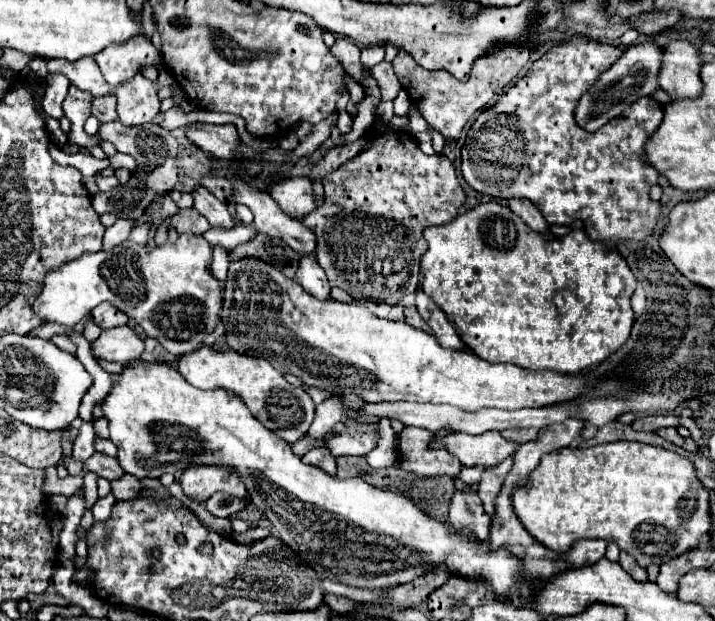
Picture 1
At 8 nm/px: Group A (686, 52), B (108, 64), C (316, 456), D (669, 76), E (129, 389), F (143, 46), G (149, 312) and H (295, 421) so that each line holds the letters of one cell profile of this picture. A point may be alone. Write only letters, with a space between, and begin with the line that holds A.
A D
B F
C
E
G
H

